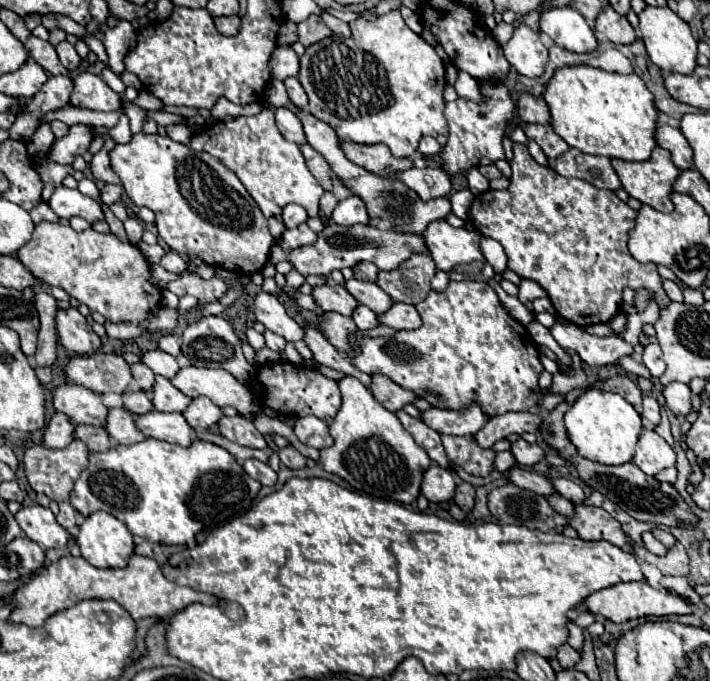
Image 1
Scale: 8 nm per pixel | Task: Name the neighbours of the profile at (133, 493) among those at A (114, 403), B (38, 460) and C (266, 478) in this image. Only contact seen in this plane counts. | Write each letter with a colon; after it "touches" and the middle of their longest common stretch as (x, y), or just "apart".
A: touches (130, 443)
B: touches (79, 476)
C: touches (250, 475)

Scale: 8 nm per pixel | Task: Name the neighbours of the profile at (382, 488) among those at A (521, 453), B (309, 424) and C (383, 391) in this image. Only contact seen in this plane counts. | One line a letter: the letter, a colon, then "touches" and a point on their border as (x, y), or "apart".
A: apart
B: touches (333, 439)
C: touches (379, 402)

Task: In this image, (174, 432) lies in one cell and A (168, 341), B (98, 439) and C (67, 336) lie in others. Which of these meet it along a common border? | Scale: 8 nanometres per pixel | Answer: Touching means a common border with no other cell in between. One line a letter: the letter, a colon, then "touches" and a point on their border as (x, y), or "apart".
A: apart
B: apart
C: apart

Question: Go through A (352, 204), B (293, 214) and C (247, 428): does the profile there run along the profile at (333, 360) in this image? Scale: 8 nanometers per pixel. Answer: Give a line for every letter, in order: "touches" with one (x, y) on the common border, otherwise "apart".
A: apart
B: apart
C: apart

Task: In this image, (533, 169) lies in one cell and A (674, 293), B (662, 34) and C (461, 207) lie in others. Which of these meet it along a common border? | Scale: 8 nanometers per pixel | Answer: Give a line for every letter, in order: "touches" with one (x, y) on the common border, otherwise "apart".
A: touches (665, 291)
B: apart
C: touches (468, 207)

